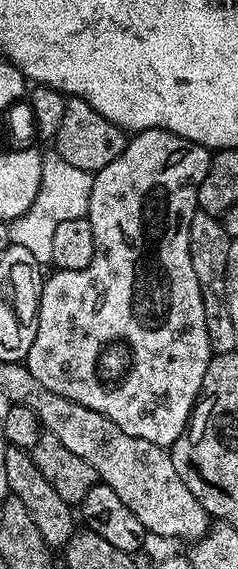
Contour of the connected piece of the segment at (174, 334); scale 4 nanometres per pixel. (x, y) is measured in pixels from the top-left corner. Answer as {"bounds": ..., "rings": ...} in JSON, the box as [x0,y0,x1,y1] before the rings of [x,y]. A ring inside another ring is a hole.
{"bounds":[26,128,214,446],"rings":[[[146,128],[125,143],[122,154],[110,166],[93,175],[87,217],[94,230],[94,258],[82,269],[56,270],[47,277],[50,290],[64,290],[66,342],[58,358],[48,358],[48,362],[26,361],[34,377],[54,394],[105,415],[126,434],[163,446],[172,445],[188,425],[206,366],[214,355],[206,334],[202,290],[194,274],[194,262],[190,262],[190,222],[194,222],[198,210],[196,190],[202,178],[206,178],[212,158],[209,148],[190,142],[190,138],[182,138],[164,128]],[[112,332],[132,332],[136,336],[136,348],[144,356],[140,360],[140,376],[128,384],[124,396],[114,399],[104,396],[96,388],[96,380],[92,380],[92,356],[96,356],[100,340],[108,340]]]}

